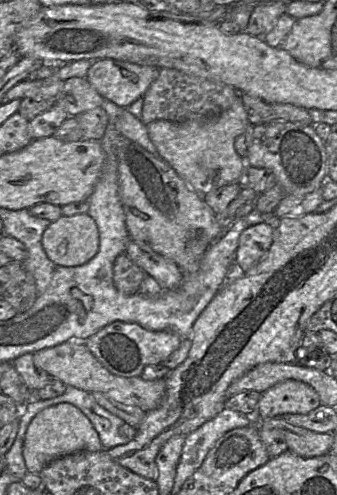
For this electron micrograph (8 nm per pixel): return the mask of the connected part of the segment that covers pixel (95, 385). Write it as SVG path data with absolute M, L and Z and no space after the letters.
M66 341L39 350L33 353L33 356L35 363L44 369L51 378L57 378L65 385L87 392L104 393L121 403L140 407L145 412L155 409L165 395L165 378L144 380L140 376L121 377L114 375L96 359L83 341Z

